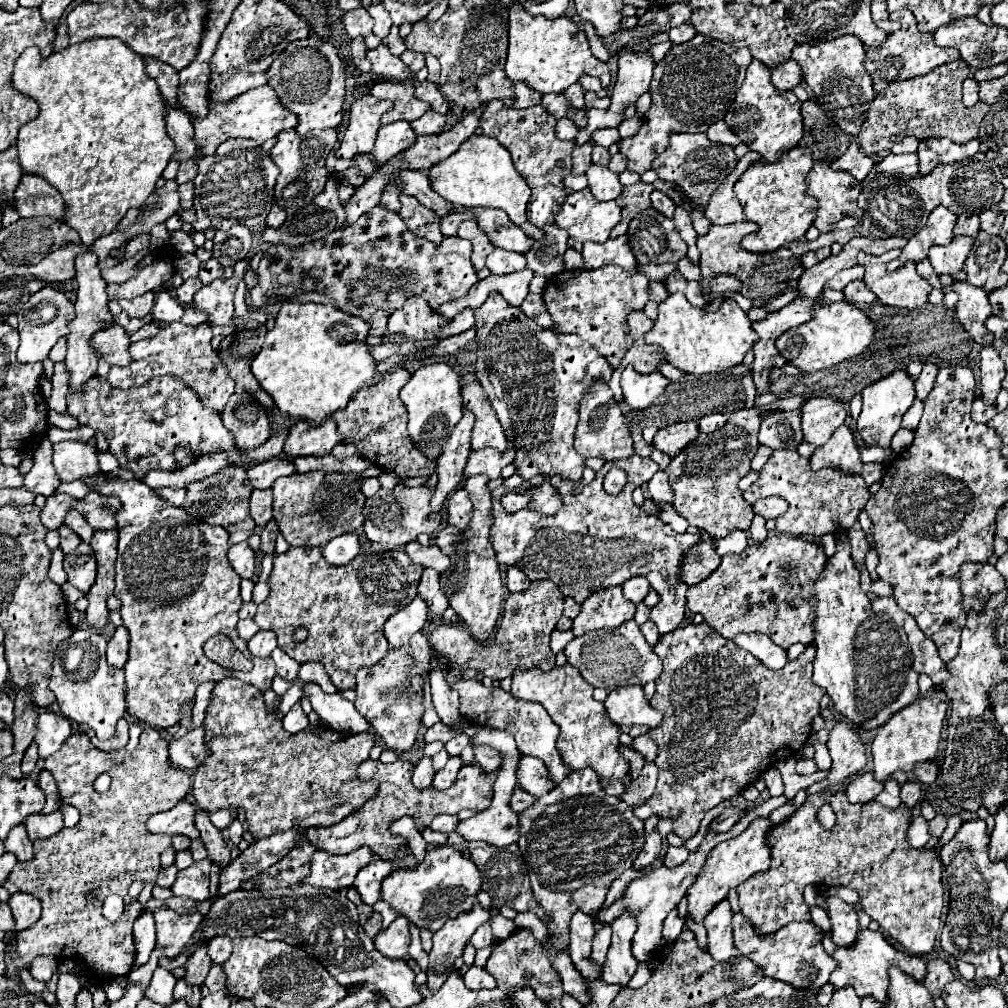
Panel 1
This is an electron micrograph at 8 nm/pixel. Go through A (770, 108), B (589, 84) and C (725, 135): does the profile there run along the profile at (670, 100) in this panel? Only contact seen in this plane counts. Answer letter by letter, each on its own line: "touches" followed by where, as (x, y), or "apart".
A: touches (738, 89)
B: apart
C: touches (712, 125)

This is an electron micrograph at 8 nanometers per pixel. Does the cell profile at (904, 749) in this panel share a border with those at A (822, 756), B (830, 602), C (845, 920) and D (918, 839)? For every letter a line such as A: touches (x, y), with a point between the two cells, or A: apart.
A: apart
B: touches (899, 710)
C: apart
D: apart

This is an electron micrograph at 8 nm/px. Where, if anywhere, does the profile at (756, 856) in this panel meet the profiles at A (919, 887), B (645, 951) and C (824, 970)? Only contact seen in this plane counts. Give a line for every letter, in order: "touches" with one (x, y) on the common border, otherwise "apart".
A: touches (769, 862)
B: touches (721, 842)
C: apart

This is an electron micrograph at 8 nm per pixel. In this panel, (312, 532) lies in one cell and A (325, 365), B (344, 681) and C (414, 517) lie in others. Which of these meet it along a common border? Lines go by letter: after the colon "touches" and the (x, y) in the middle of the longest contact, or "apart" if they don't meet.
A: apart
B: touches (305, 546)
C: touches (363, 512)

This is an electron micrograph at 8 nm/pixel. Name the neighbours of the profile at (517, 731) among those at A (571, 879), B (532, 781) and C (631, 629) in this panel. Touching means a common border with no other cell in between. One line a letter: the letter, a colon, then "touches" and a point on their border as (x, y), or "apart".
A: touches (564, 777)
B: touches (544, 764)
C: apart

